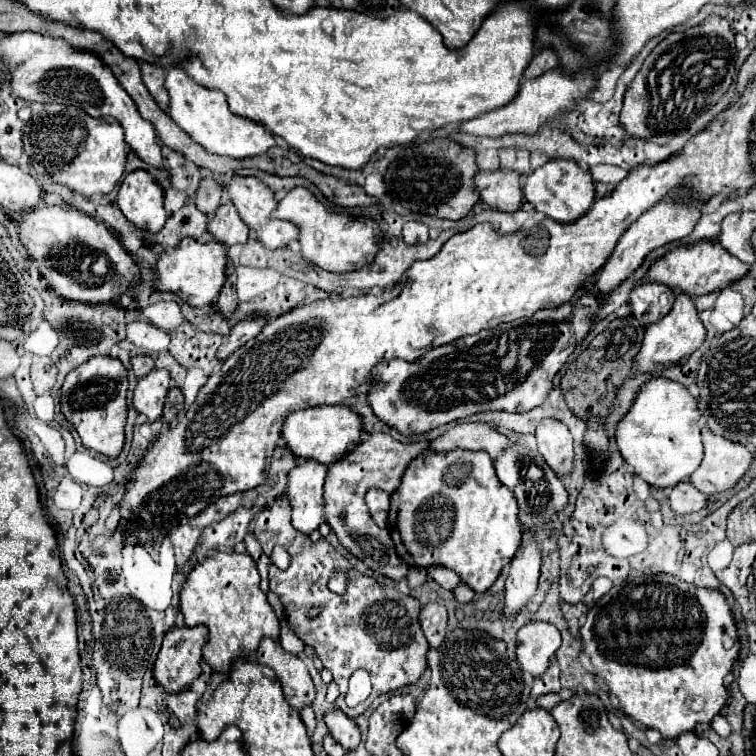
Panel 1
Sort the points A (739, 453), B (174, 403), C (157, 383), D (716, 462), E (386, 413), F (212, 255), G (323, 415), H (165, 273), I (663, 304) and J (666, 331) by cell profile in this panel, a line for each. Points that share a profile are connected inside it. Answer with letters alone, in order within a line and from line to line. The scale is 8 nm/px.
A D
B
C
E
F H
G
I
J

